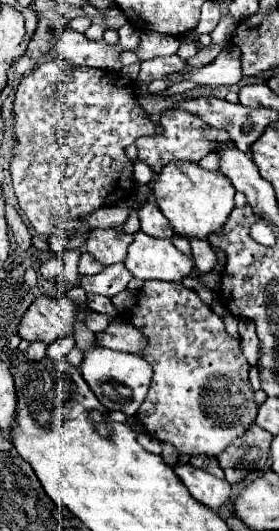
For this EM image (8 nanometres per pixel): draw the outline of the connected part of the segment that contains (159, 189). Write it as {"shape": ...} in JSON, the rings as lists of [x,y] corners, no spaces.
{"shape":[[[193,161],[167,163],[165,169],[161,169],[161,173],[155,177],[153,195],[157,207],[169,219],[175,233],[187,239],[207,239],[211,231],[225,223],[225,219],[231,215],[235,207],[233,183],[221,171],[201,169]]]}

